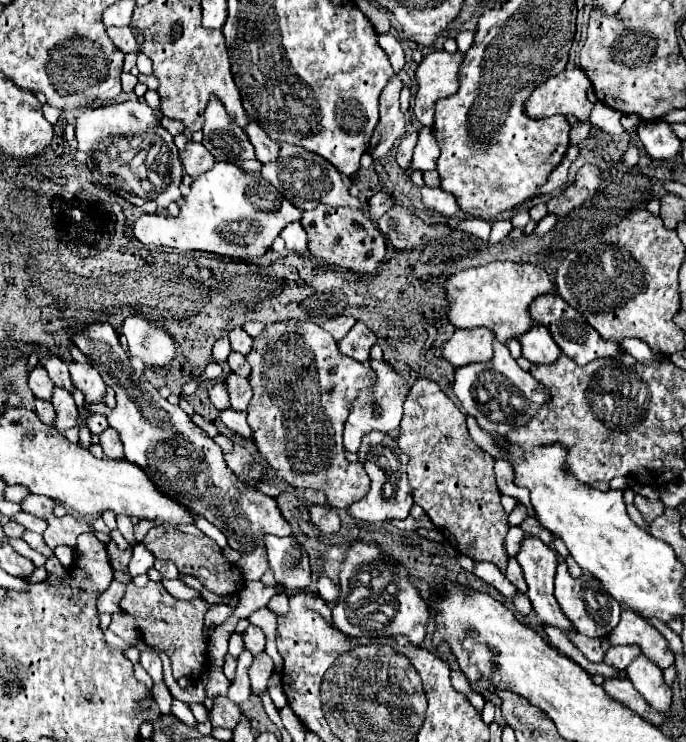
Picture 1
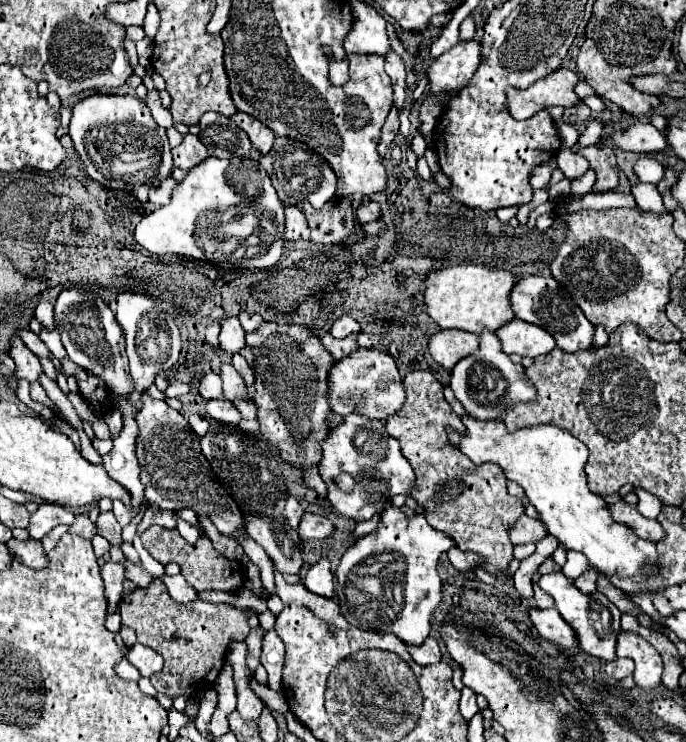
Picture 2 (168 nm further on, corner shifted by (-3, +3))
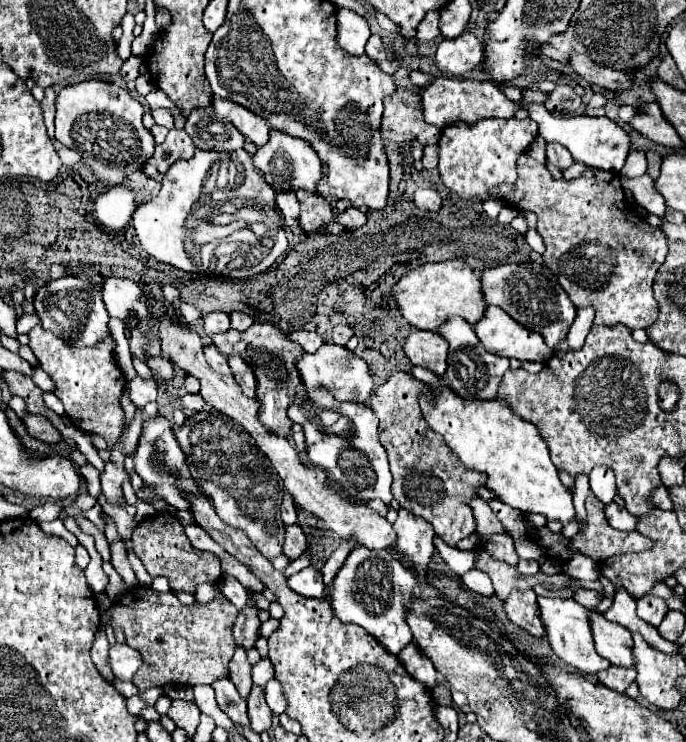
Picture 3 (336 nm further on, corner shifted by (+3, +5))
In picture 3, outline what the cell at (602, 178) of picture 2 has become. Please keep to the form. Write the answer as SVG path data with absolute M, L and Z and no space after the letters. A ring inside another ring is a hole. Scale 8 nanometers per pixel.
M526 153L518 157L518 179L514 185L494 187L490 197L500 195L508 205L518 211L532 211L538 215L538 233L546 243L544 263L556 275L562 289L568 293L574 305L592 305L596 309L594 323L616 327L624 325L628 329L648 329L658 319L658 303L652 295L652 281L656 277L658 267L664 263L668 245L662 229L650 227L642 217L634 215L632 209L624 201L624 193L620 191L618 173L602 171L602 169L586 169L586 173L578 179L564 181L554 179L546 165L530 159Z

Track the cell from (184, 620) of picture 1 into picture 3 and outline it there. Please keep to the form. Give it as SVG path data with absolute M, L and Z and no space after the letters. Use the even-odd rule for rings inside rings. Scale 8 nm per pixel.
M132 587L126 591L110 611L102 615L104 623L122 627L126 643L140 651L142 667L136 671L132 683L146 691L150 687L162 687L164 683L200 685L228 677L228 663L234 653L232 623L238 617L238 609L218 593L208 605L182 605L174 593L156 593L148 587Z

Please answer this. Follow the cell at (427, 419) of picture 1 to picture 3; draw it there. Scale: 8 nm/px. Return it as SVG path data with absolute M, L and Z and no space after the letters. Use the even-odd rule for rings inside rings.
M398 371L398 373L390 375L384 385L380 385L372 391L370 409L380 419L378 437L380 437L380 443L386 445L386 453L388 453L388 461L390 461L390 469L392 469L392 477L394 477L394 481L392 481L394 499L400 503L400 507L430 521L436 535L440 535L448 545L454 547L458 539L464 539L476 531L472 509L466 503L476 495L476 487L486 483L486 475L462 467L462 461L458 459L458 455L454 455L454 451L450 451L450 447L446 445L442 435L434 433L426 425L422 411L420 411L420 405L418 405L418 393L426 393L426 391L428 391L426 385L416 381L410 373Z

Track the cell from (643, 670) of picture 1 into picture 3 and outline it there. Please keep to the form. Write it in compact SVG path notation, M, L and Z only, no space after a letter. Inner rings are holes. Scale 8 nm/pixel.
M594 613L590 619L590 629L594 635L596 653L608 659L612 665L634 667L632 659L632 635L618 623L606 621L600 613Z

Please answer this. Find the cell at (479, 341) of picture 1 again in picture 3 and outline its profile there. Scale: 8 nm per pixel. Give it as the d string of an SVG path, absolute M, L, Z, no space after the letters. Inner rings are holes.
M416 329L406 337L402 349L412 365L420 365L436 375L444 375L448 345L440 335Z

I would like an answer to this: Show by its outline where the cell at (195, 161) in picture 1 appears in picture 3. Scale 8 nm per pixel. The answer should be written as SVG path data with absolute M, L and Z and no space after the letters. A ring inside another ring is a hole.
M172 129L168 133L166 141L154 147L152 161L154 161L154 165L156 165L156 169L160 173L166 173L168 167L174 161L178 161L178 159L190 159L194 155L194 151L196 151L196 147L194 147L190 135L186 135L186 131Z

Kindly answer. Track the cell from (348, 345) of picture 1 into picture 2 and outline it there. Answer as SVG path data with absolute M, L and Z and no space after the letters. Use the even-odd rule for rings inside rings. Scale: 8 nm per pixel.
M318 333L318 337L320 337L322 345L328 349L328 353L332 353L332 357L338 361L348 357L348 353L354 353L356 349L360 349L358 333L354 333L352 337L346 337L346 339L336 339L330 333L322 333L322 335Z

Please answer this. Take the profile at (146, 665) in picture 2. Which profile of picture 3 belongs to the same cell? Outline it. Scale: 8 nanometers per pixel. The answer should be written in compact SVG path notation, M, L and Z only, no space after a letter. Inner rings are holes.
M116 643L116 645L110 645L108 649L108 663L116 679L130 681L138 671L138 667L142 665L142 657L136 649Z

